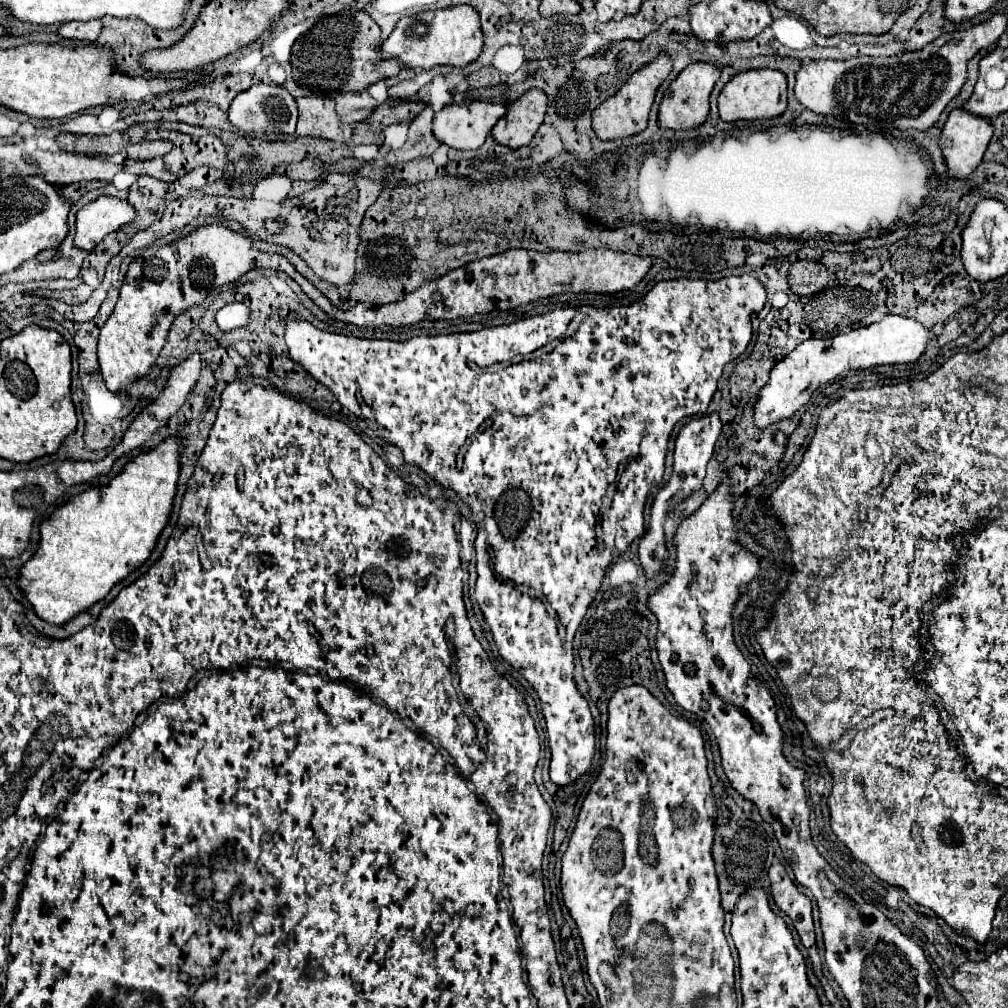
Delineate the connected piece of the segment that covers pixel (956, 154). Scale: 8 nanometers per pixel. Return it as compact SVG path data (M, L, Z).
M955 108L941 132L941 150L947 172L955 178L967 178L983 160L993 126L987 118Z

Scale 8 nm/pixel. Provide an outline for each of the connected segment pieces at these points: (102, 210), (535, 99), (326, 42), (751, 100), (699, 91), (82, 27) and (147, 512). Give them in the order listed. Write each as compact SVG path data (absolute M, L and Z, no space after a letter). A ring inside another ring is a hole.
M99 196L77 212L75 246L91 252L107 234L135 218L135 208L115 196Z
M537 88L527 90L507 106L507 114L491 130L493 140L509 148L527 146L543 122L545 108L547 94Z
M361 10L337 12L319 18L291 48L293 80L309 94L333 96L351 90L363 90L377 80L393 78L399 74L397 60L383 60L377 52L379 26Z
M761 68L741 72L733 80L729 80L719 94L719 116L723 122L775 118L781 116L785 108L787 108L787 78L779 70Z
M691 64L685 68L669 86L669 92L663 96L659 106L659 128L669 130L693 130L701 126L709 116L709 94L719 80L719 70L713 64Z
M89 20L89 22L65 22L59 28L59 36L61 38L69 38L69 40L87 40L87 42L95 42L99 32L101 32L101 20Z
M167 438L155 448L133 456L123 466L123 470L115 478L111 478L109 484L105 484L105 488L91 488L91 492L81 492L79 498L69 498L41 522L37 552L33 554L33 558L21 564L17 580L17 586L41 620L49 624L67 624L77 614L103 600L117 582L125 580L151 556L159 534L171 518L181 470L181 454L183 444L177 438Z

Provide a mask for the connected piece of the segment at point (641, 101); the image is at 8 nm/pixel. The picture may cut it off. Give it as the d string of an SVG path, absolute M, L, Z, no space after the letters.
M659 56L659 60L655 60L655 64L647 64L647 68L641 68L639 72L635 72L635 76L631 76L631 82L623 84L623 88L607 98L603 104L599 104L599 108L595 108L593 112L593 132L599 140L615 140L615 138L629 138L633 134L639 134L647 128L647 120L649 120L649 110L655 98L657 88L661 86L661 82L669 76L671 72L671 62L667 60L667 56Z

